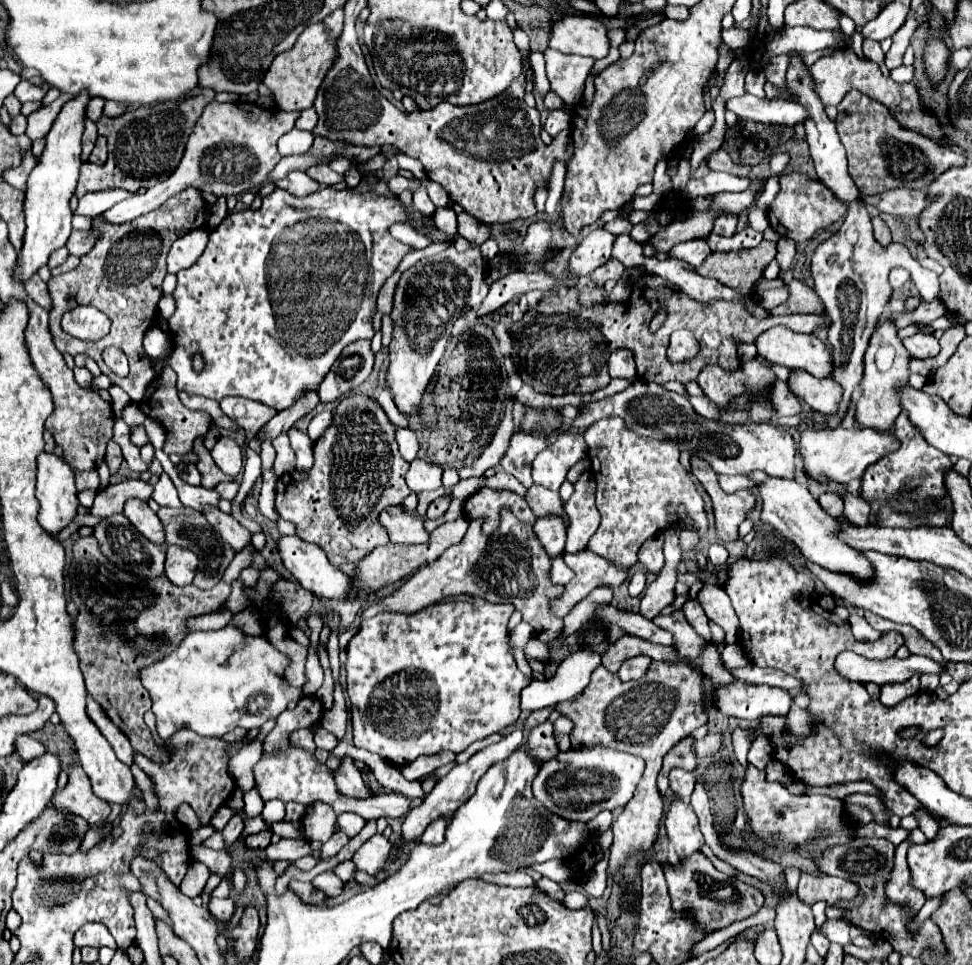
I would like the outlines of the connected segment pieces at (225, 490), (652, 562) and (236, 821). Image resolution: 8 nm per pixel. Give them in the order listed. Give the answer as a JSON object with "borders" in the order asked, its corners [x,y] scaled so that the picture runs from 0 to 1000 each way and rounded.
{"borders":[[[[242,498],[226,499],[226,502],[222,502],[222,504],[220,504],[220,508],[222,508],[228,516],[239,518],[239,516],[243,514],[243,510],[246,508],[246,503]]],[[[671,558],[667,562],[663,562],[663,566],[658,568],[658,584],[667,591],[677,595],[683,587],[683,574],[681,574],[681,560]]],[[[239,846],[237,848],[237,852],[233,854],[233,858],[228,860],[228,866],[230,866],[230,875],[233,875],[233,881],[245,870],[245,866],[247,866],[247,862],[251,860],[251,852],[249,852],[249,848],[247,846]]]]}

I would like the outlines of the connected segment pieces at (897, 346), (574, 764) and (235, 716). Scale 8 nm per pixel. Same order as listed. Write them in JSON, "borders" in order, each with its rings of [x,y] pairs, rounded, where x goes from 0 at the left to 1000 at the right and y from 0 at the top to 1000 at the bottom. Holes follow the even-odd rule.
{"borders":[[[[912,334],[899,342],[895,350],[895,359],[889,369],[889,392],[885,396],[887,410],[881,417],[879,433],[885,444],[893,441],[897,446],[918,446],[922,431],[928,427],[924,408],[920,406],[922,400],[930,400],[934,396],[934,365],[930,363],[926,350],[922,348],[922,340]]],[[[621,775],[584,777],[558,792],[547,819],[551,829],[558,831],[560,837],[568,839],[568,844],[576,844],[576,848],[584,848],[588,852],[603,852],[623,837],[632,839],[636,835],[644,835],[660,806],[660,800],[663,788],[644,779]]],[[[235,647],[233,651],[220,655],[193,657],[175,680],[169,680],[165,686],[158,686],[156,690],[144,694],[144,705],[156,723],[160,756],[169,769],[175,769],[175,765],[187,754],[193,754],[214,765],[228,765],[233,759],[245,752],[255,756],[267,754],[274,746],[284,744],[288,738],[292,738],[298,725],[311,723],[309,713],[300,713],[288,703],[294,690],[296,682],[288,678],[282,669],[278,669],[278,665],[272,659],[253,659],[243,649]],[[257,723],[263,723],[261,738],[255,736]]]]}

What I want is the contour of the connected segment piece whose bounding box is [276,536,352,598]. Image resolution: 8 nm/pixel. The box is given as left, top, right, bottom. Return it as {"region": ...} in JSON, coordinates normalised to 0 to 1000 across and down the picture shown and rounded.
{"region":[[[288,555],[284,562],[284,570],[292,582],[292,587],[302,595],[302,599],[317,611],[321,611],[325,618],[333,618],[333,620],[358,620],[360,613],[360,603],[362,599],[354,593],[350,593],[348,589],[344,589],[333,570],[329,570],[325,564],[317,564],[311,562],[307,555]]]}

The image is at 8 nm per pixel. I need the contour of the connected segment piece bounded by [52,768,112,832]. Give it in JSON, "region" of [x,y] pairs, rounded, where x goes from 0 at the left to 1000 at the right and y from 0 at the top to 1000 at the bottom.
{"region":[[[76,796],[70,802],[70,812],[66,819],[60,819],[53,825],[53,833],[62,841],[74,841],[84,848],[88,848],[93,854],[101,856],[101,860],[109,860],[109,850],[113,846],[113,833],[103,829],[99,823],[95,823],[91,804],[84,796]]]}

